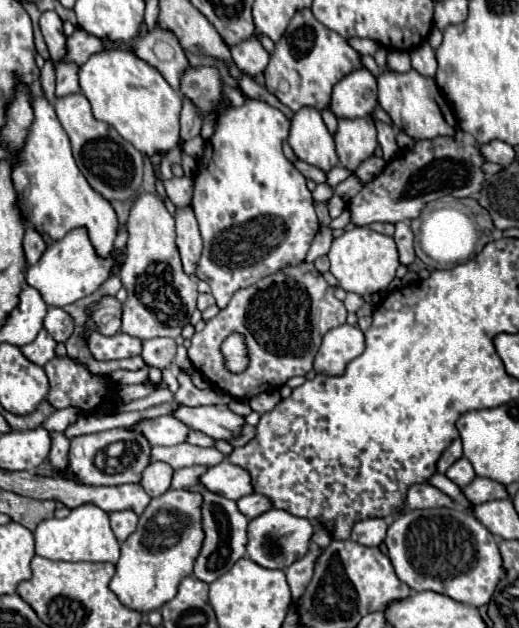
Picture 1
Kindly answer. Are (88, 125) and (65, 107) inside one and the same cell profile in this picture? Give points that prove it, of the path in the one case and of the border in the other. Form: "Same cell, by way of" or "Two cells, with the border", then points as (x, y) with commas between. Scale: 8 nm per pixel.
Same cell, by way of (75, 121)

